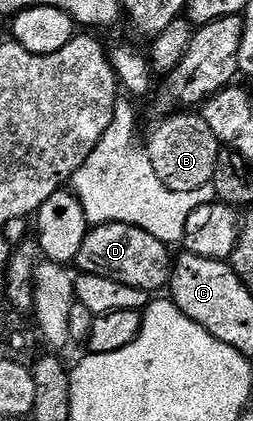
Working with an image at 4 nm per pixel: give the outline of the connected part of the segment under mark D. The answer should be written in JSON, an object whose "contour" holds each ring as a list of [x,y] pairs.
{"contour":[[[107,223],[94,225],[79,247],[75,265],[81,273],[103,275],[115,279],[115,283],[127,283],[127,287],[139,287],[143,292],[153,295],[156,289],[164,290],[173,274],[175,260],[170,246],[165,245],[155,235],[127,223]]]}

